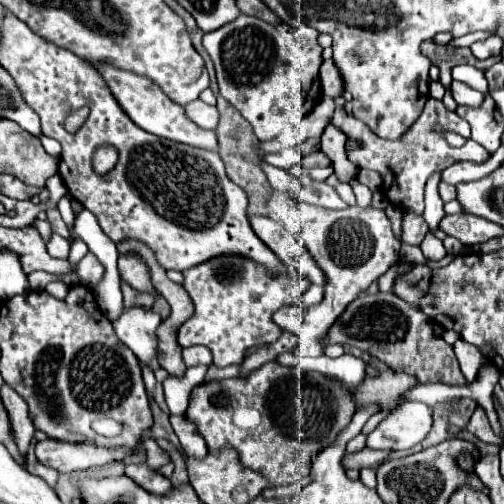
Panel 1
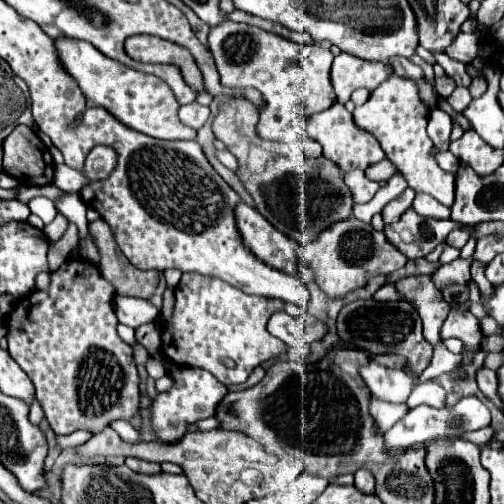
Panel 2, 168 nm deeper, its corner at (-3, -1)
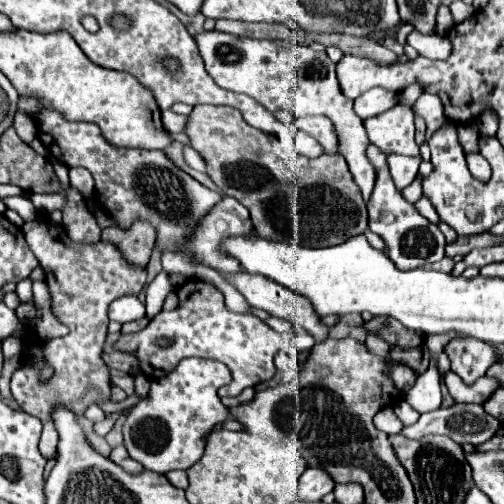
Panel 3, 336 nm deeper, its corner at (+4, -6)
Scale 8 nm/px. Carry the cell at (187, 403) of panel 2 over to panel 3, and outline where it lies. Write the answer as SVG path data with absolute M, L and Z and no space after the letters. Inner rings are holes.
M186 358L166 376L152 380L150 394L130 408L122 426L128 454L156 474L186 470L196 464L204 454L208 434L230 416L216 394L228 382L230 370L224 364L202 358Z

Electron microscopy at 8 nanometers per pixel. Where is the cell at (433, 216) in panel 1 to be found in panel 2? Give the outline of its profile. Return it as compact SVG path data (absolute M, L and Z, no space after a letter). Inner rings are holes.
M433 109L429 117L427 135L433 141L435 149L439 153L445 153L449 149L449 135L451 135L451 117L443 109Z

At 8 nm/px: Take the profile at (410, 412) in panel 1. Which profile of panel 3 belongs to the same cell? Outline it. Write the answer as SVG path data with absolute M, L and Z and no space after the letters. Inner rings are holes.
M452 404L450 408L438 408L434 412L422 414L416 424L406 426L400 434L406 438L422 438L426 434L446 434L452 440L456 440L458 444L464 444L464 442L482 444L482 442L490 440L500 428L502 428L502 420L486 414L484 408L478 404Z

